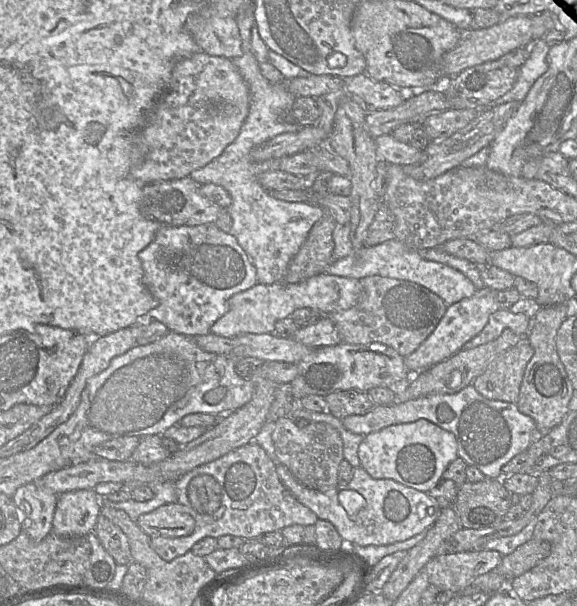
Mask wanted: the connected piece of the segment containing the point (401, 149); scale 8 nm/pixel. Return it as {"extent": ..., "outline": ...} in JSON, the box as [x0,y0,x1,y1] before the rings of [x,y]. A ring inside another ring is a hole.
{"extent":[374,133,423,164],"outline":[[[391,133],[375,137],[374,143],[377,155],[388,164],[413,164],[423,156],[423,150],[397,140]]]}

